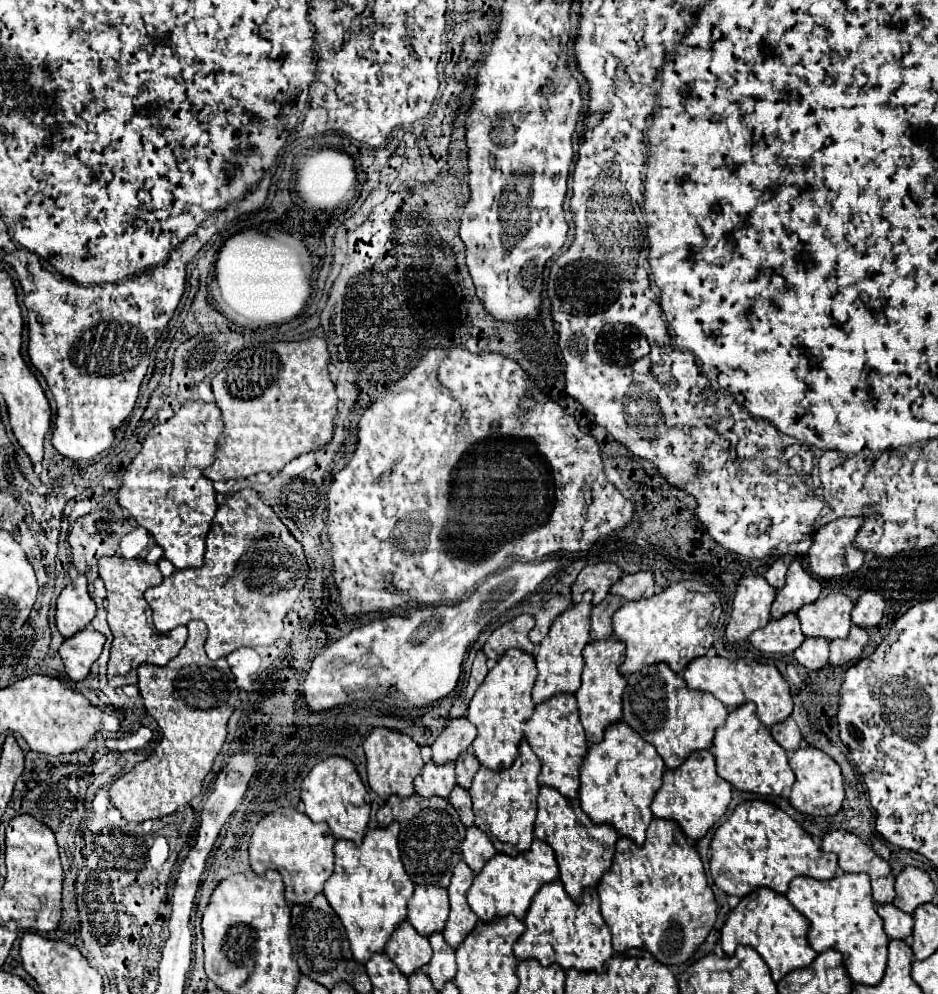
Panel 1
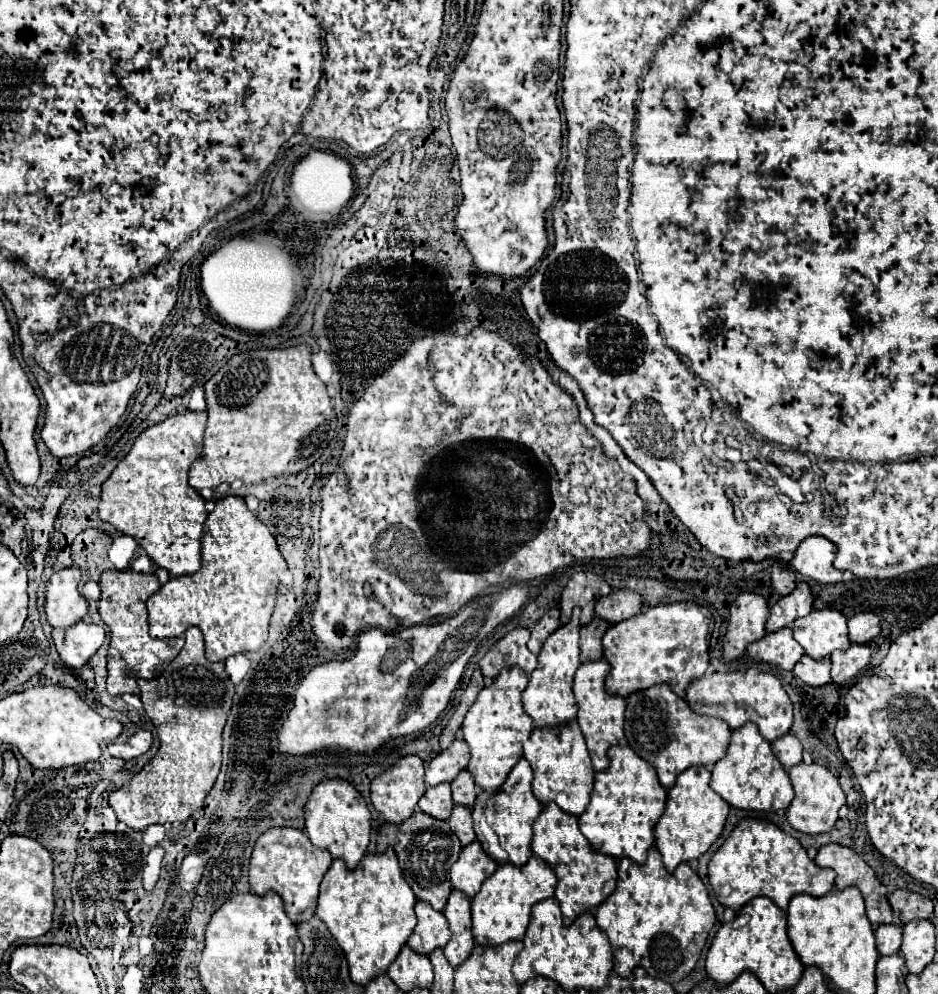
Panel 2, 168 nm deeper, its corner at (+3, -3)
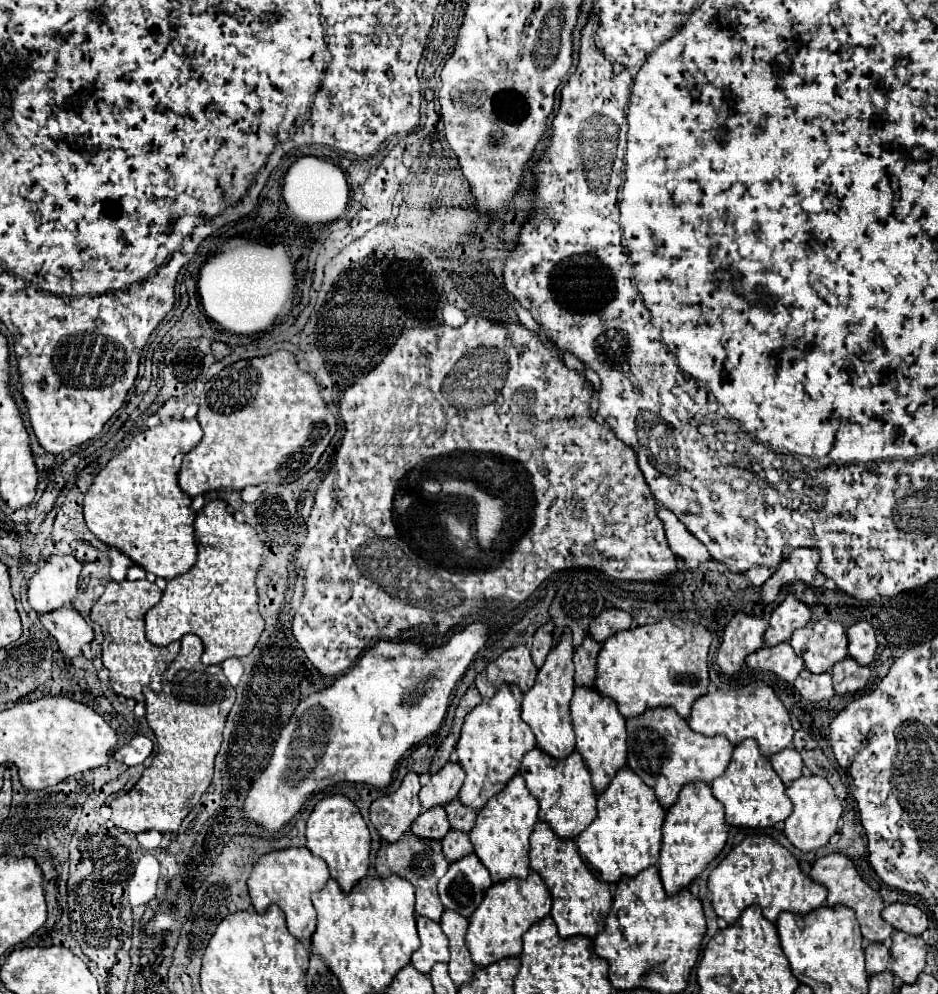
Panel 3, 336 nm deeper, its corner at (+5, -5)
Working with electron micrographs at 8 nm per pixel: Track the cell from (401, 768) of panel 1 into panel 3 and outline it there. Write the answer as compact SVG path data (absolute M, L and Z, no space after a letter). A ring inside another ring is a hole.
M408 773L398 791L376 799L370 805L370 821L378 829L384 841L398 841L420 813L420 779L416 773Z

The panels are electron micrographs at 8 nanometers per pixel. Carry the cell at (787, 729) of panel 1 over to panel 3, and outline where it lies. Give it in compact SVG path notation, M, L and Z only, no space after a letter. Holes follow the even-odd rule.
M788 747L784 751L780 751L778 755L770 757L770 763L774 767L774 771L778 773L778 777L784 781L784 785L788 787L794 779L802 777L802 757L794 747Z

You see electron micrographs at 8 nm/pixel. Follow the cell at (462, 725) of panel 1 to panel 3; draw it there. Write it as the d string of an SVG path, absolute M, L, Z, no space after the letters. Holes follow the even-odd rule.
M446 763L446 767L442 767L438 775L432 775L430 781L422 787L418 795L422 809L426 811L432 807L446 807L452 799L456 799L462 781L462 767L458 767L458 763Z

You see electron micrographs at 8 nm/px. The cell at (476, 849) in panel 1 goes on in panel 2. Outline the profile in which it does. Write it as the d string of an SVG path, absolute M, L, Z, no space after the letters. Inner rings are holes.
M472 841L460 853L460 859L450 869L452 889L464 891L470 899L478 893L484 879L496 871L498 863L482 849L480 841Z

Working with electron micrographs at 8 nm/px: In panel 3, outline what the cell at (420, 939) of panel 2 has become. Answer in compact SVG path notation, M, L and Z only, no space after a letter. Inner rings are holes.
M416 919L418 923L418 935L420 935L420 949L414 953L412 965L420 973L428 975L434 963L448 963L448 939L442 933L440 925L430 919Z

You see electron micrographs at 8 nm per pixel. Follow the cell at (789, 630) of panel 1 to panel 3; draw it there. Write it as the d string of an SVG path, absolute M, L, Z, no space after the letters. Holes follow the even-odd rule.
M780 643L776 647L762 647L746 657L746 665L750 669L776 673L782 681L794 683L798 673L804 669L804 661L792 651L788 643Z

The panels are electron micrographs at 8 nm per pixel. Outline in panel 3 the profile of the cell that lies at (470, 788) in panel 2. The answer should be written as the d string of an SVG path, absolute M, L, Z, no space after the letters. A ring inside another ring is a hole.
M454 799L454 803L450 803L450 807L446 807L446 813L448 813L450 829L468 833L474 827L476 813L470 811L470 807L462 807L462 803L458 803L458 799Z

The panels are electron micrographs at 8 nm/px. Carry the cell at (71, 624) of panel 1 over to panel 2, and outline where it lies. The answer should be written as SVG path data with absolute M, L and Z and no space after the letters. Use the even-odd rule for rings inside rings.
M74 567L54 573L46 589L46 615L52 627L68 629L88 613L88 601L78 593L80 571Z

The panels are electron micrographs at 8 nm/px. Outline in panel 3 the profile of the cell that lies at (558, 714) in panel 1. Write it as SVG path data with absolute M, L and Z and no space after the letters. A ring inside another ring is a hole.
M534 749L524 755L520 775L524 777L530 795L540 803L538 819L548 823L560 839L574 839L592 823L596 815L596 793L578 751L564 759L564 763L558 763L556 759L550 759L550 755L542 755L542 751Z

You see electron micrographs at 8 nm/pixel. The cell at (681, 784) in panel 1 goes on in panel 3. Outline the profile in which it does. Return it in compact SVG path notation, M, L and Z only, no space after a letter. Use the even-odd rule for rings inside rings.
M692 783L680 791L678 801L666 811L666 821L662 827L662 851L658 861L660 879L666 895L676 895L686 889L712 859L720 855L728 839L728 827L724 821L722 805L714 799L710 785Z

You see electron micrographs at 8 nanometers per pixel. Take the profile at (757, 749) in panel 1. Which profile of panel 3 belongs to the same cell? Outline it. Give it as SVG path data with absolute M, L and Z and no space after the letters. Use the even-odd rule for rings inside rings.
M746 739L738 747L734 747L734 755L726 773L720 775L710 787L714 797L724 805L726 823L732 827L774 827L776 823L786 821L792 813L792 803L790 799L786 799L784 783L772 769L770 761L758 751L758 743L754 743L754 739Z

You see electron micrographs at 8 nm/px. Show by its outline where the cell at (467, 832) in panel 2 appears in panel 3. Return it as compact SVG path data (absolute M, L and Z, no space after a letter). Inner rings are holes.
M448 831L446 837L442 839L442 853L452 863L470 855L472 851L474 851L474 847L472 847L468 835L462 833L462 831Z

